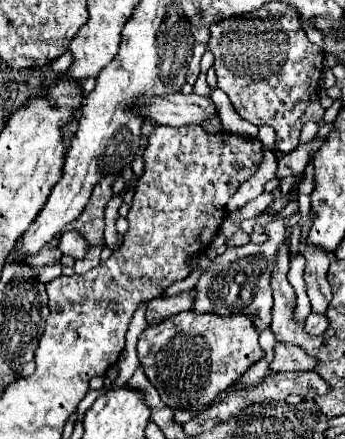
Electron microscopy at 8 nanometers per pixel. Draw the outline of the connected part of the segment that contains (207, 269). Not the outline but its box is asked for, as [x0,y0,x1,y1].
[194,217,288,329]

